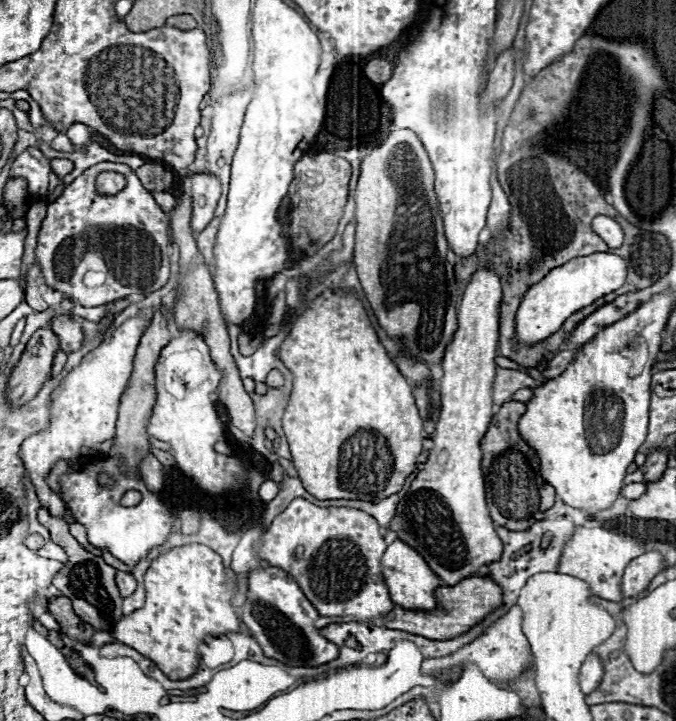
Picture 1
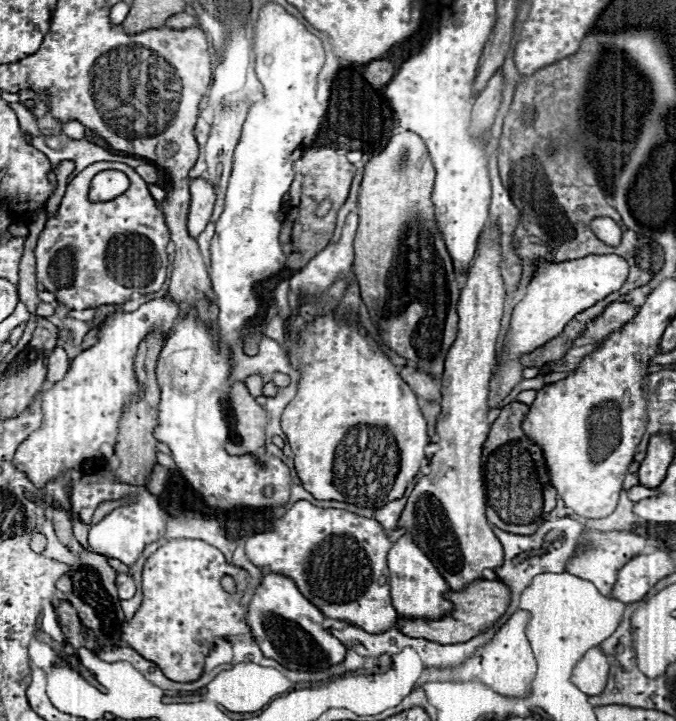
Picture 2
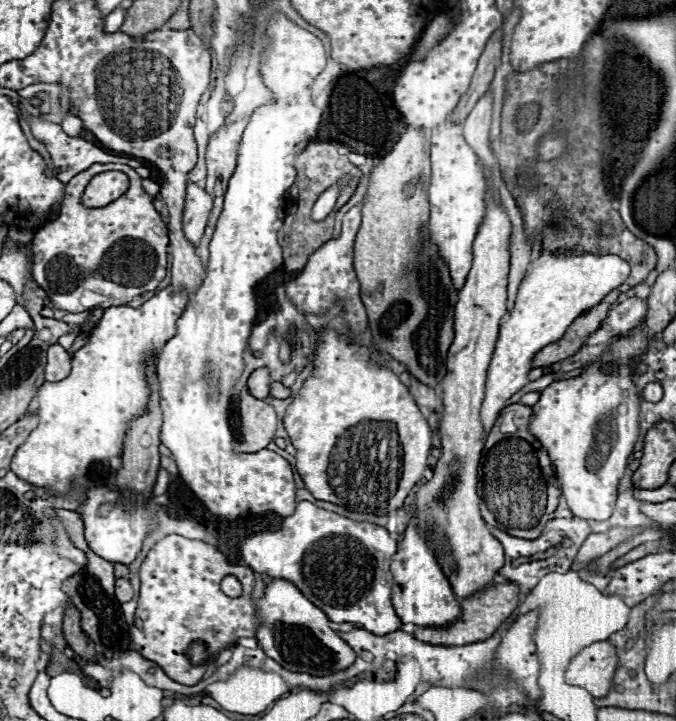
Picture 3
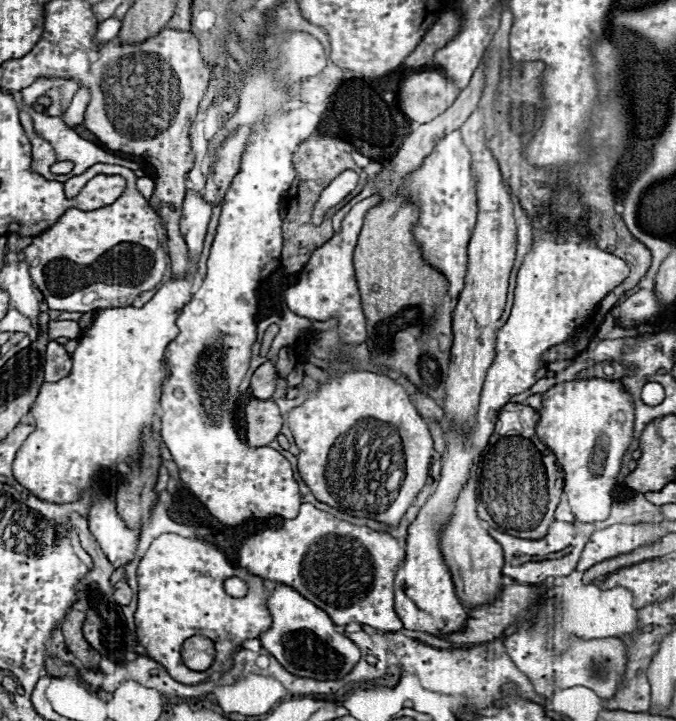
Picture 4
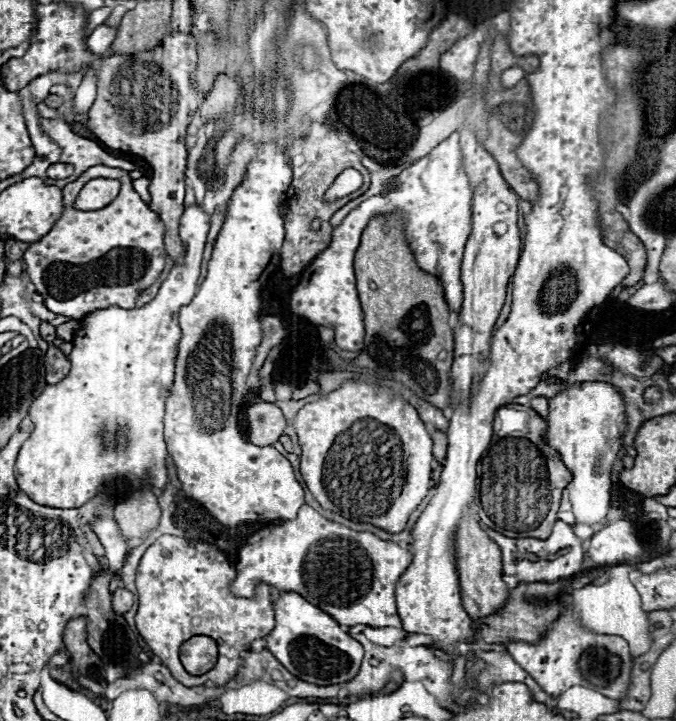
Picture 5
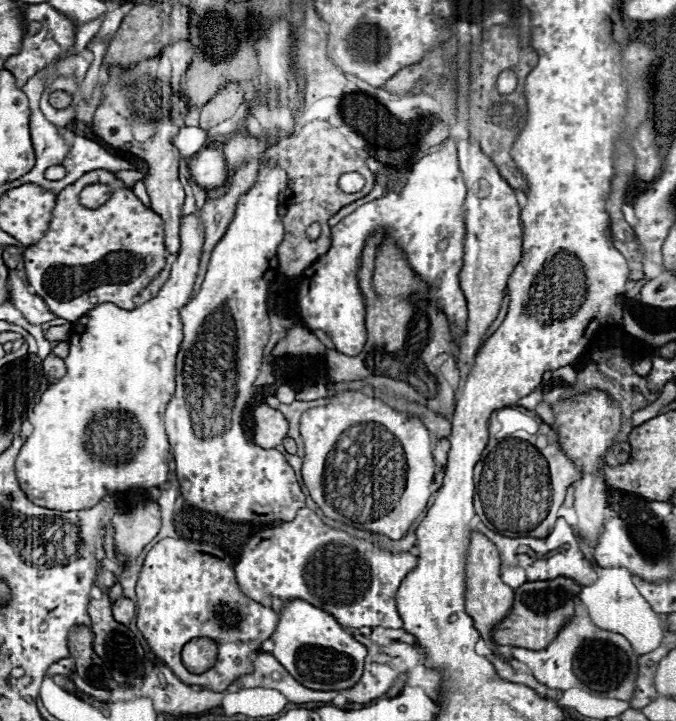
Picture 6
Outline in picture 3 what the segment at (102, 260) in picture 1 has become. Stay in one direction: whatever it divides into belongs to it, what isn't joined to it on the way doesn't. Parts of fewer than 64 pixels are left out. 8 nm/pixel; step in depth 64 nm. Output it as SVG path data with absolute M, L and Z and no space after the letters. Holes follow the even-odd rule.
M92 164L88 170L76 174L66 184L66 196L62 210L56 220L46 222L34 234L30 244L30 258L32 258L32 278L34 282L48 294L50 302L58 310L66 312L86 312L90 308L110 308L110 306L124 306L134 296L156 290L158 284L166 276L168 264L168 230L160 218L160 214L152 206L152 196L148 196L140 186L140 176L134 168L124 164ZM118 170L130 178L130 188L118 200L102 208L86 208L80 204L80 196L86 184L100 172Z

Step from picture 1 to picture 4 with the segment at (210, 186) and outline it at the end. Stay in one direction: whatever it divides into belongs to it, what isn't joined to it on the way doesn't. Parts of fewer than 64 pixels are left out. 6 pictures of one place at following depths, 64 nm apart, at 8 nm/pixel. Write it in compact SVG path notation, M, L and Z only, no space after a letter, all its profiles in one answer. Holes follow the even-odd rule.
M194 190L186 194L182 220L180 220L180 232L188 244L192 264L198 264L206 228L210 222L210 212L212 212L212 206L202 196L198 196Z

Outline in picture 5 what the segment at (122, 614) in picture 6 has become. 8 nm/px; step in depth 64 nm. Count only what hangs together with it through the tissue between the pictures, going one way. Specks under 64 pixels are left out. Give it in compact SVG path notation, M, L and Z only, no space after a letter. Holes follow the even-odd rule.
M118 588L116 592L114 592L114 596L112 596L112 606L114 606L114 612L116 614L126 614L130 608L132 608L132 602L134 602L134 596L128 592L128 590L124 590L124 588Z

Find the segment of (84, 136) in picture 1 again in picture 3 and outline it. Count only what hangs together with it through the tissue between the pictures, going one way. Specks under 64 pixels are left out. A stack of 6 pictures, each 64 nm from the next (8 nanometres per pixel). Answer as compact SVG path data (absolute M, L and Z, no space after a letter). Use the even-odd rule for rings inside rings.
M70 112L70 114L66 114L66 116L64 116L62 128L64 128L64 132L66 132L66 134L70 134L70 136L78 136L78 134L80 134L80 130L82 130L82 120L80 120L74 112Z

